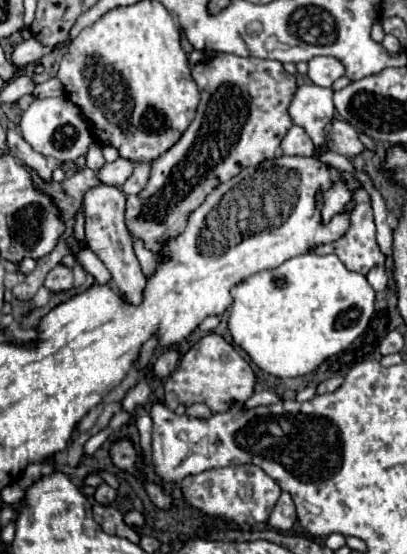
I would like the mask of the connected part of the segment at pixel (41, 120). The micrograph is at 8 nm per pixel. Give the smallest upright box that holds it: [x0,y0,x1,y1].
[20,97,94,163]

